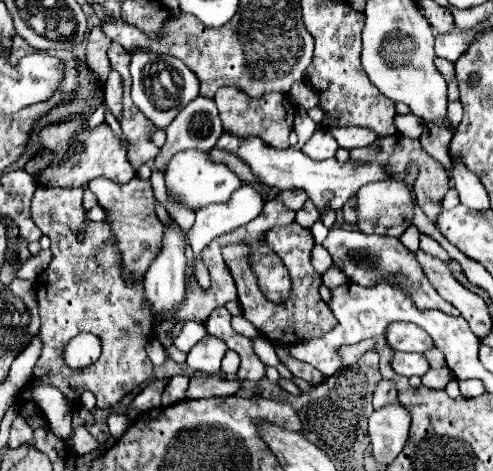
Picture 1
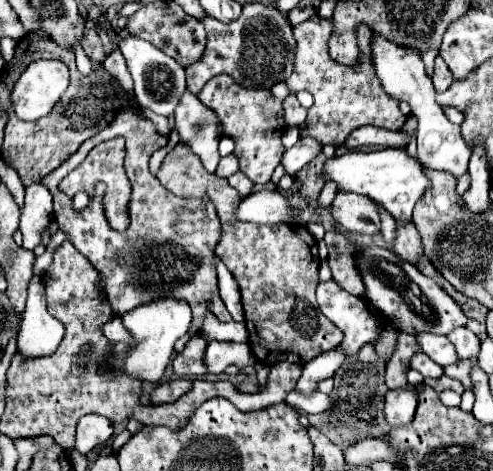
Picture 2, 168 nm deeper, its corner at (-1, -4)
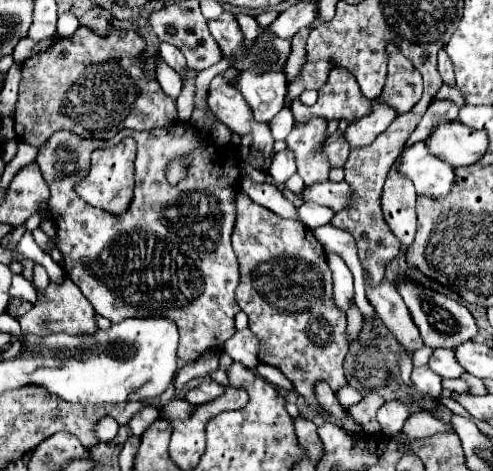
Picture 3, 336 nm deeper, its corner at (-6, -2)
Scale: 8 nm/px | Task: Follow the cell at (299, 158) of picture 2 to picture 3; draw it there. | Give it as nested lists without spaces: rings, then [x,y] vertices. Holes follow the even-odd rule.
[[[289,148],[283,150],[283,152],[277,152],[271,166],[269,166],[269,174],[273,176],[275,184],[285,184],[295,172],[297,172],[295,152],[289,150]]]

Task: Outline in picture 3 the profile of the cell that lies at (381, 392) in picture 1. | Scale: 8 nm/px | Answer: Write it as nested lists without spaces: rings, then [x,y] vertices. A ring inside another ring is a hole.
[[[387,280],[375,288],[367,288],[367,298],[387,330],[399,340],[405,350],[415,352],[423,346],[419,330],[415,330],[415,324],[407,314],[407,306],[403,306],[403,300],[399,294],[395,294],[395,290],[391,290],[391,284],[387,284]]]

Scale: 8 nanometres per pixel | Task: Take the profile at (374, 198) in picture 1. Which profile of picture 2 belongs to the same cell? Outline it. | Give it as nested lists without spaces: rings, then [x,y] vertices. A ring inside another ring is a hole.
[[[338,192],[330,212],[344,230],[354,234],[378,234],[380,232],[380,218],[378,218],[378,206],[362,194],[356,192]]]

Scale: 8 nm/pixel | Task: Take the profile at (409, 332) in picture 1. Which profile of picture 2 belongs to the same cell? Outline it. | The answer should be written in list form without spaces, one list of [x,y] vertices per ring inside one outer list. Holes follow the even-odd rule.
[[[416,334],[416,340],[422,348],[424,354],[428,354],[434,362],[440,366],[448,366],[458,362],[458,354],[454,352],[454,344],[446,336],[436,336],[436,334]]]

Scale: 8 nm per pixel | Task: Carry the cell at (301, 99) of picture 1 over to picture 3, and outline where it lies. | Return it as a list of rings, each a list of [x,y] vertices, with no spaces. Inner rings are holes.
[[[241,72],[237,86],[251,110],[261,110],[261,100],[285,100],[285,74],[247,74]]]

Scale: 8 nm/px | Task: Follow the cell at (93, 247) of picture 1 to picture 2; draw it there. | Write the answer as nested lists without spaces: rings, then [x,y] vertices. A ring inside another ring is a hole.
[[[64,242],[54,252],[52,266],[42,276],[46,296],[48,296],[48,312],[58,318],[66,332],[58,346],[58,350],[44,358],[24,358],[20,352],[14,354],[8,374],[6,374],[6,410],[2,414],[2,434],[8,438],[34,438],[34,436],[54,436],[56,442],[66,450],[72,452],[76,444],[76,424],[80,416],[84,414],[102,414],[114,422],[122,420],[138,420],[142,424],[154,424],[154,426],[168,426],[168,428],[184,428],[186,420],[190,420],[192,412],[206,400],[214,396],[222,396],[230,400],[238,410],[250,412],[260,410],[270,404],[278,404],[286,400],[286,394],[296,386],[302,368],[298,364],[290,362],[278,362],[270,370],[270,376],[262,390],[256,394],[240,394],[232,382],[204,382],[196,380],[194,388],[172,403],[148,404],[144,406],[140,402],[140,380],[130,380],[130,376],[118,374],[114,380],[108,380],[102,374],[96,374],[94,362],[104,356],[108,350],[110,340],[102,334],[102,324],[112,318],[110,306],[102,298],[102,292],[98,288],[100,276],[94,270],[94,266],[70,244]],[[82,348],[88,348],[84,362],[78,362],[78,356]]]

